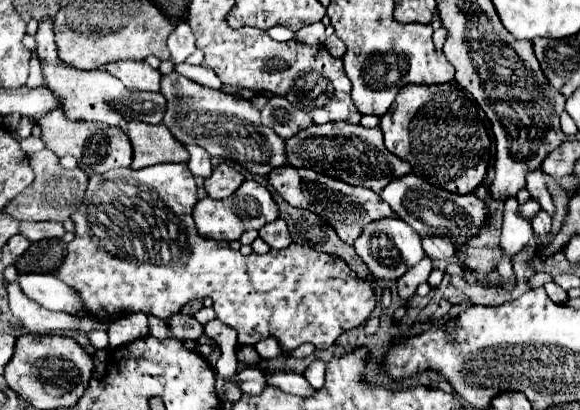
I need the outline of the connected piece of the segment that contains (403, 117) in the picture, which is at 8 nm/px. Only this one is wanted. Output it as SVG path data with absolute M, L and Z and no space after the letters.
M409 84L401 88L393 102L393 108L389 108L389 112L381 116L379 122L385 134L387 150L395 156L401 156L401 160L409 160L413 174L429 180L429 184L455 194L471 194L487 178L487 154L491 150L487 126L481 122L481 116L475 114L475 108L469 104L471 100L471 94L467 98L463 92L459 92L457 84Z

